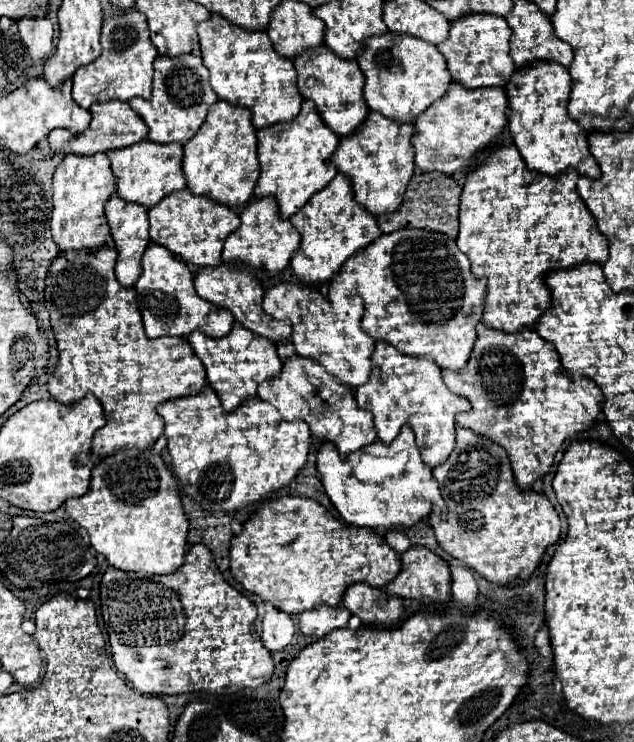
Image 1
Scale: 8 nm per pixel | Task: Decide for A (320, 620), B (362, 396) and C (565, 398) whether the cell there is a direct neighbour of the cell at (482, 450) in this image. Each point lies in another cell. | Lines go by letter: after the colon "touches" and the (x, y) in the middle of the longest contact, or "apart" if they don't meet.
A: apart
B: touches (451, 452)
C: touches (502, 450)

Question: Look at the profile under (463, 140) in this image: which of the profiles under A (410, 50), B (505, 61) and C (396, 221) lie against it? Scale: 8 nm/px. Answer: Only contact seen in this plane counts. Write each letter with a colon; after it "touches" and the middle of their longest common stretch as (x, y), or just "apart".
A: touches (432, 103)
B: touches (478, 87)
C: touches (435, 171)

